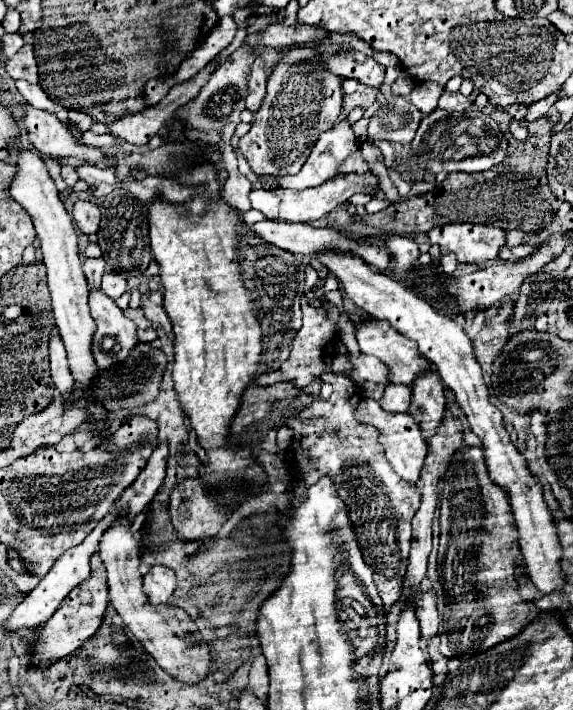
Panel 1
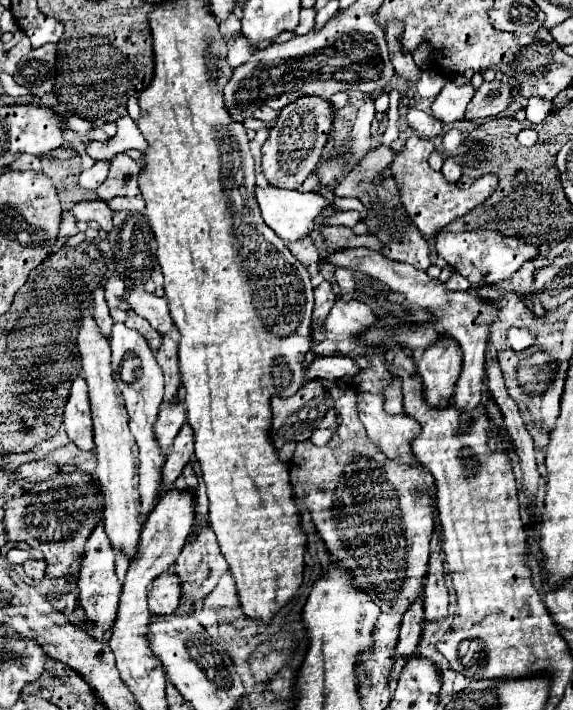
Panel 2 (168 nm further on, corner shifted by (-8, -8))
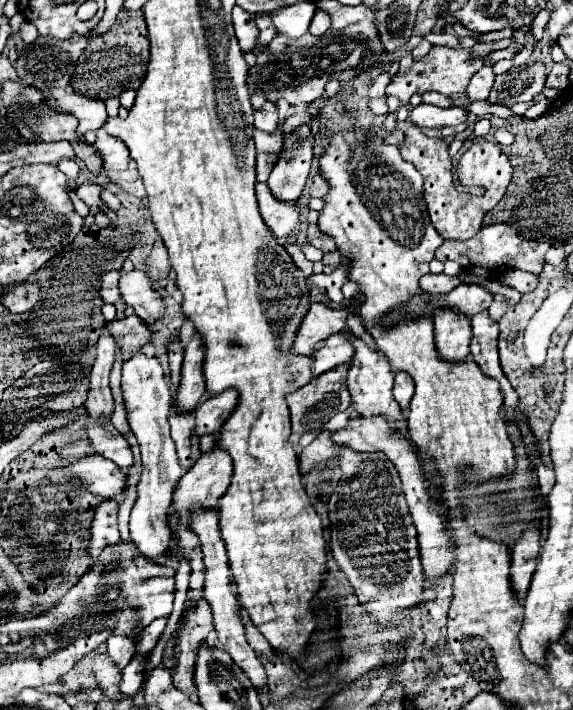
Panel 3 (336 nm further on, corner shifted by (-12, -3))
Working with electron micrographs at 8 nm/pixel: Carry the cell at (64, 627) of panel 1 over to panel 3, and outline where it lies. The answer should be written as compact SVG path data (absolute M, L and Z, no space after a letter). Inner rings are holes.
M106 499L94 509L94 517L90 523L90 537L88 537L90 563L96 563L100 551L104 551L106 545L116 545L120 541L116 515L118 515L118 503L114 499Z

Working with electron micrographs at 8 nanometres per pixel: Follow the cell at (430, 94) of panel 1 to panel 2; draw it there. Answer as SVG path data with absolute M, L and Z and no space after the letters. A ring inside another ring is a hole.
M452 76L432 102L432 114L444 124L462 120L466 106L474 94L476 90L466 76Z

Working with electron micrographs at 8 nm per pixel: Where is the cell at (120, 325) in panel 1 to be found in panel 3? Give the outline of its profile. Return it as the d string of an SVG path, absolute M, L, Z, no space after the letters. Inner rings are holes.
M136 351L130 359L126 359L122 367L122 393L124 393L126 407L130 411L128 423L142 451L142 475L138 481L138 499L130 515L130 537L144 557L152 559L154 563L162 563L162 565L176 569L178 559L168 557L170 527L168 527L166 511L172 501L174 485L180 481L186 469L178 465L178 455L170 439L168 413L170 413L172 395L168 391L168 383L164 379L164 371L158 359L146 357L142 351Z

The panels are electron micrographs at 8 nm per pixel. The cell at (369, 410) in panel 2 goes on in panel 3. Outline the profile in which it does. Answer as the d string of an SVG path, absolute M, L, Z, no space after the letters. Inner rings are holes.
M354 339L354 347L356 347L356 355L350 361L350 369L348 369L348 391L352 395L356 411L366 419L372 419L378 415L388 417L388 419L400 419L402 409L392 397L394 373L390 371L388 359L382 353L372 351L362 339Z

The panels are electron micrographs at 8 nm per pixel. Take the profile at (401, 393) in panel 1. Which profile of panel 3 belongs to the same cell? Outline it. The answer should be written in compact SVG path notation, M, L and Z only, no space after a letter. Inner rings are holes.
M396 373L392 393L394 393L394 399L398 401L398 405L406 411L408 405L410 405L410 399L412 399L412 395L414 395L412 377L408 377L408 373Z

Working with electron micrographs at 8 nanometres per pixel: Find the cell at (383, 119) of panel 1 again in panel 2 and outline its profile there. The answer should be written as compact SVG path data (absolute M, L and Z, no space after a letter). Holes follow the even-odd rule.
M410 110L408 112L408 126L414 132L418 132L418 136L422 136L422 138L434 138L434 136L442 134L444 124L422 110Z

